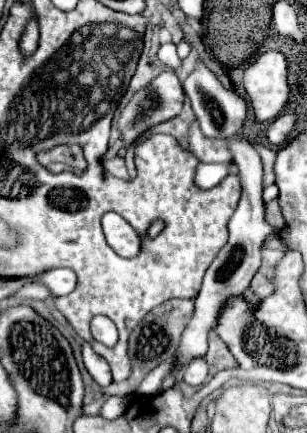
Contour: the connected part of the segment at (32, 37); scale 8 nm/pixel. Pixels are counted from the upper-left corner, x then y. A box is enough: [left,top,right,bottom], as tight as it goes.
[19,20,39,56]

